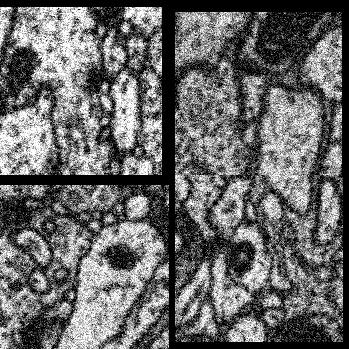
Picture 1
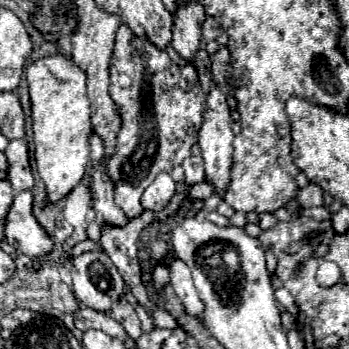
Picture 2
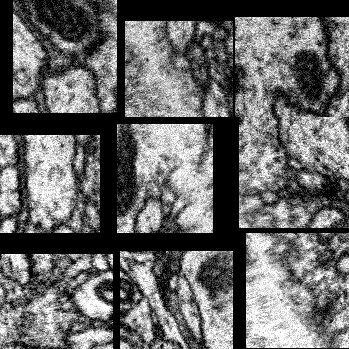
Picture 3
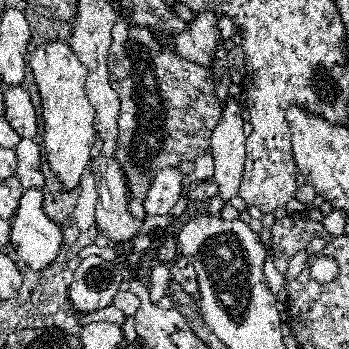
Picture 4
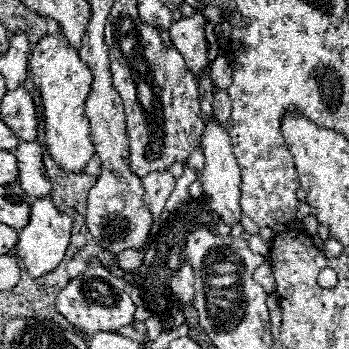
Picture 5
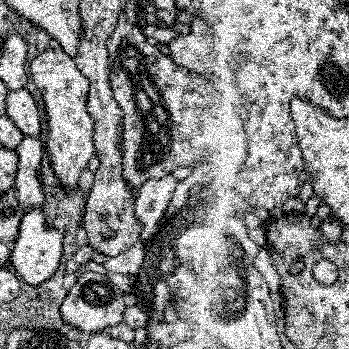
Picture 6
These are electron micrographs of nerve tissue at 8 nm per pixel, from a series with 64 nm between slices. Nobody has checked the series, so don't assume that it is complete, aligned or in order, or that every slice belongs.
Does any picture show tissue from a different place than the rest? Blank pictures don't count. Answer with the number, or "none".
none

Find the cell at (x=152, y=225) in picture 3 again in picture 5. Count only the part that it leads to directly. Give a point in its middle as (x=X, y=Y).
(x=159, y=186)

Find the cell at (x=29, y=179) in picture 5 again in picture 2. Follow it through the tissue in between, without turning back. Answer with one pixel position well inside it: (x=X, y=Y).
(x=20, y=175)

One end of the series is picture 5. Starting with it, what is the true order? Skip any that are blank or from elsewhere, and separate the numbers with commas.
5, 6, 4, 2, 3, 1

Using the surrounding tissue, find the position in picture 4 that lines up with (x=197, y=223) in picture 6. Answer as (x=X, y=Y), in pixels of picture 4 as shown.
(x=200, y=218)

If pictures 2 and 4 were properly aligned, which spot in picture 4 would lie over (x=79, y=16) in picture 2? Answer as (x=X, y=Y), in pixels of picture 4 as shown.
(x=77, y=14)

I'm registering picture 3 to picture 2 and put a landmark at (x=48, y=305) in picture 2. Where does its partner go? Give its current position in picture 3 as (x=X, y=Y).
(x=43, y=337)

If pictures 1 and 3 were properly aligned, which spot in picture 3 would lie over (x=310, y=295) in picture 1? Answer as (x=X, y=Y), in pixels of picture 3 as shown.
(x=23, y=326)

